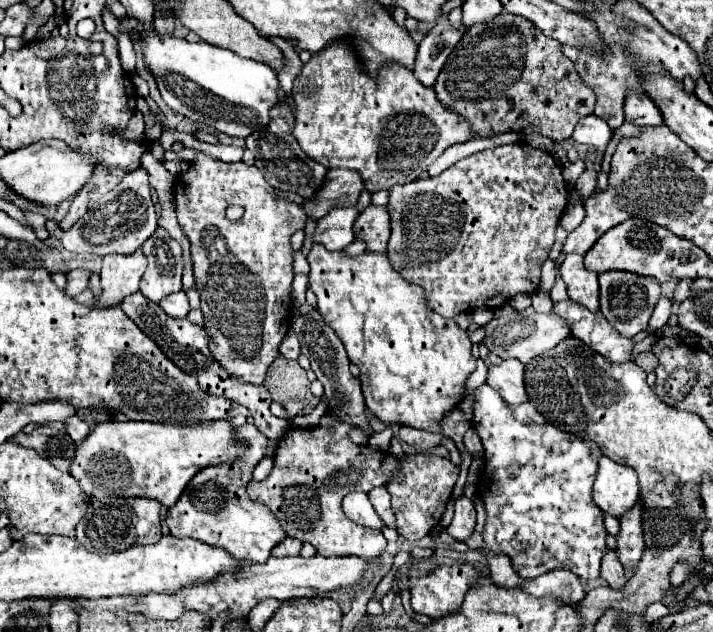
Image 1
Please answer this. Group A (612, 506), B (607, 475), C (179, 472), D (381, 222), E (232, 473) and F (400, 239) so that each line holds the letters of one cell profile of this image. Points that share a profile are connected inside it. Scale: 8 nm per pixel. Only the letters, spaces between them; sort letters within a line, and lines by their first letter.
A B
C
D
E
F

